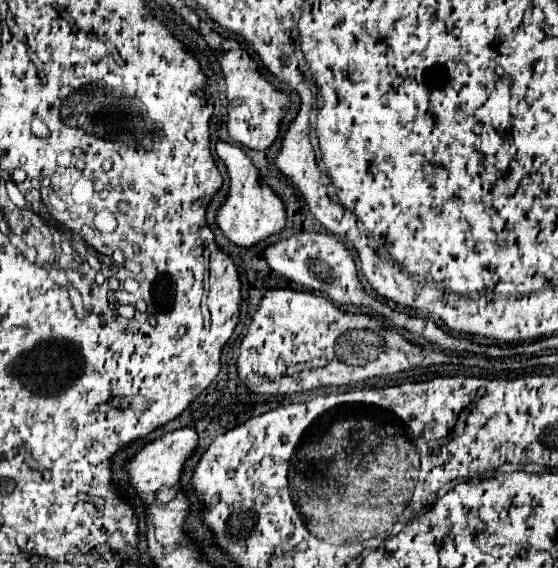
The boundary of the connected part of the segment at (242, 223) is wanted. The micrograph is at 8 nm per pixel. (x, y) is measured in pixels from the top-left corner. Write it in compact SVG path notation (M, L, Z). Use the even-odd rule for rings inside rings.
M218 142L216 154L224 162L230 178L230 190L224 200L224 204L216 210L216 224L224 232L224 236L238 244L238 246L254 246L262 240L266 240L270 234L280 232L286 226L286 212L280 198L272 192L272 188L264 182L260 182L258 170L254 168L252 160L244 154L244 150L236 144Z

